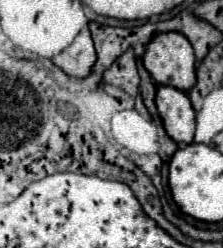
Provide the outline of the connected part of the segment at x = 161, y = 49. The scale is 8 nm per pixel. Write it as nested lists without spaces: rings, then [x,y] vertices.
[[[180,32],[152,36],[146,44],[142,64],[158,84],[174,86],[182,92],[194,86],[194,50]]]

